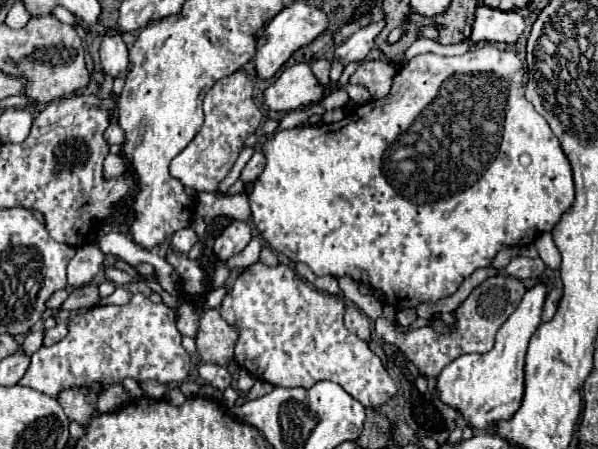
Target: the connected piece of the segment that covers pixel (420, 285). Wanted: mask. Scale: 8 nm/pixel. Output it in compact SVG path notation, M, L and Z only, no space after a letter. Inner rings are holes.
M492 43L472 47L466 55L460 57L424 53L416 55L406 67L398 71L392 89L384 99L372 99L362 107L356 107L352 111L352 117L346 117L344 125L332 129L304 125L286 131L276 131L262 147L266 155L266 167L254 181L252 191L248 194L251 217L258 231L272 249L284 253L292 261L306 263L314 275L350 275L354 281L366 283L372 289L382 291L384 301L392 305L396 311L414 309L420 303L436 303L438 299L450 297L452 293L456 293L460 283L468 275L472 275L472 271L476 271L476 267L488 267L502 247L530 245L540 233L552 231L554 225L560 221L562 213L568 211L568 207L574 201L574 181L570 163L560 147L558 137L548 127L546 119L540 113L536 113L532 103L524 97L522 75L524 69L518 55L506 49L496 49L496 45Z

